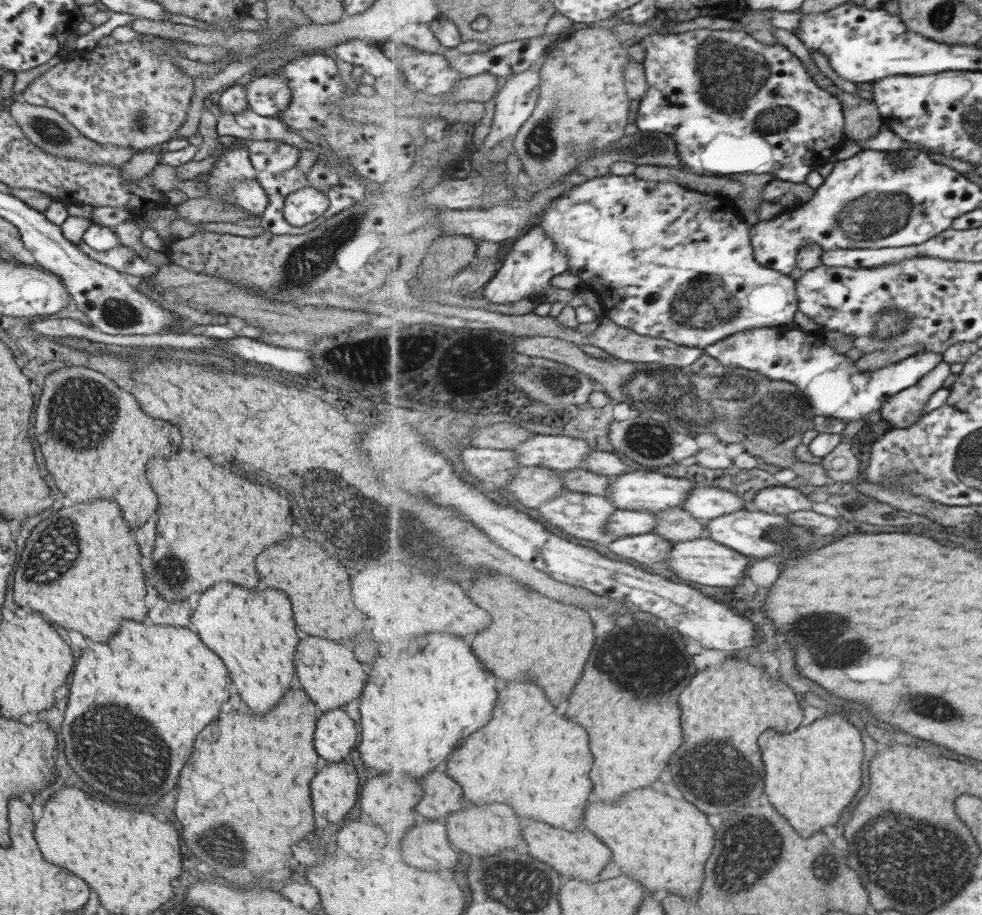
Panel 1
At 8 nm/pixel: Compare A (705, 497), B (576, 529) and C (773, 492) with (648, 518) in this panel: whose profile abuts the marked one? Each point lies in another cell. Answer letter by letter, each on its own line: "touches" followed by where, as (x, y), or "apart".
A: apart
B: touches (607, 522)
C: apart

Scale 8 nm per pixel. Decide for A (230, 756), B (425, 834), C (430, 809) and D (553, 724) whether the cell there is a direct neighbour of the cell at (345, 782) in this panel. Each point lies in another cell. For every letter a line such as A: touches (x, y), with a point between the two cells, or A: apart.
A: touches (309, 792)
B: apart
C: apart
D: apart

